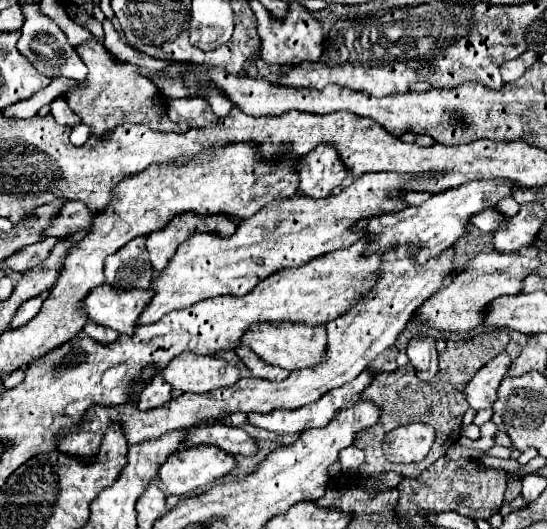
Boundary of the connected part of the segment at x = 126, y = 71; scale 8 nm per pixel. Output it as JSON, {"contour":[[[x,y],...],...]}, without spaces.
{"contour":[[[94,38],[76,48],[82,62],[88,66],[88,78],[78,84],[78,88],[66,92],[66,100],[74,114],[80,118],[82,124],[92,128],[92,138],[104,138],[108,132],[114,132],[120,124],[126,122],[140,122],[152,126],[154,130],[170,130],[170,132],[186,132],[188,128],[174,124],[168,120],[166,114],[166,100],[156,84],[138,74],[138,68],[132,64],[116,64],[108,50],[98,44]]]}

